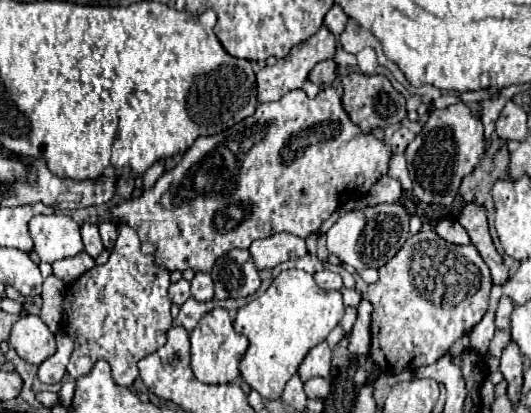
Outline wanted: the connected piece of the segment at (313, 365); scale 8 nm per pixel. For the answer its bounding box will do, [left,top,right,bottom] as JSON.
[298,342,330,380]

